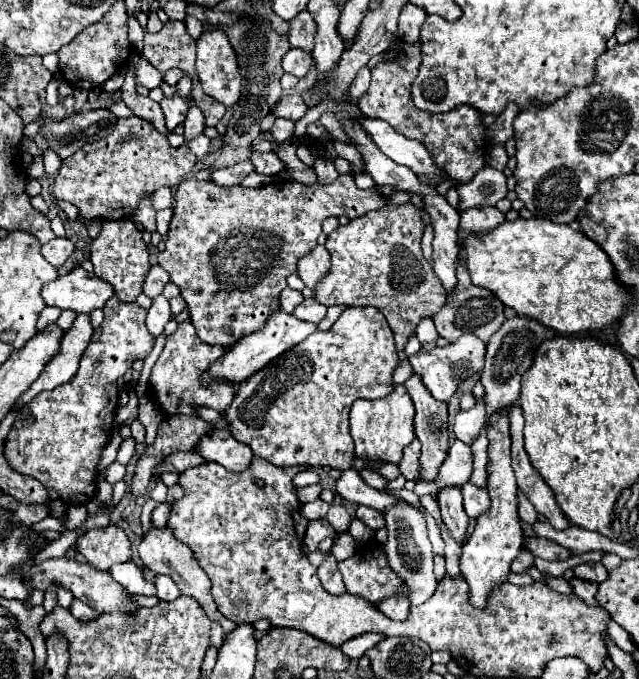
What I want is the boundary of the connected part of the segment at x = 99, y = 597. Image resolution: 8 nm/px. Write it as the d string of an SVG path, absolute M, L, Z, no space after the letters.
M47 559L43 563L39 563L37 567L33 567L29 571L31 581L33 581L33 589L45 591L49 587L49 583L59 581L63 587L67 587L75 599L87 603L91 609L95 609L97 613L125 613L125 615L135 615L141 607L137 607L137 603L133 601L131 593L119 585L117 581L113 581L113 577L105 571L97 571L93 569L89 563L77 563L73 559Z

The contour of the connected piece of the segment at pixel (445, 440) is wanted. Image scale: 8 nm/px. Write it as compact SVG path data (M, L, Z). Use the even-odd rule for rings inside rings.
M413 373L405 383L403 383L413 399L415 405L415 435L421 441L421 457L419 457L419 479L417 483L433 483L437 481L439 469L443 461L447 459L447 447L449 447L449 433L447 433L447 403L433 399L429 395L429 389L421 383L421 377Z

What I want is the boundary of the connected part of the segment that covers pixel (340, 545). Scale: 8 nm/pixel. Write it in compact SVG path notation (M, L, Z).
M343 533L337 537L337 541L333 545L333 555L337 557L337 561L345 561L355 555L355 547L357 547L355 539L349 533Z

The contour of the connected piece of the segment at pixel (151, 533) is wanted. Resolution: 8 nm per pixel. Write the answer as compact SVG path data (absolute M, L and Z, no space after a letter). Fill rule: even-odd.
M151 527L145 535L143 535L143 541L139 545L139 557L143 561L143 565L147 569L151 569L153 573L165 573L169 575L179 591L183 595L191 595L197 599L197 603L201 605L201 609L205 611L205 615L209 619L215 619L223 625L225 631L233 631L235 629L235 623L229 621L229 619L223 619L221 613L217 611L217 605L213 603L213 597L211 597L211 583L209 583L209 577L205 575L205 571L201 571L201 565L197 565L197 559L193 559L193 551L189 551L189 545L187 543L181 543L179 539L173 539L173 531L169 531L169 527Z

